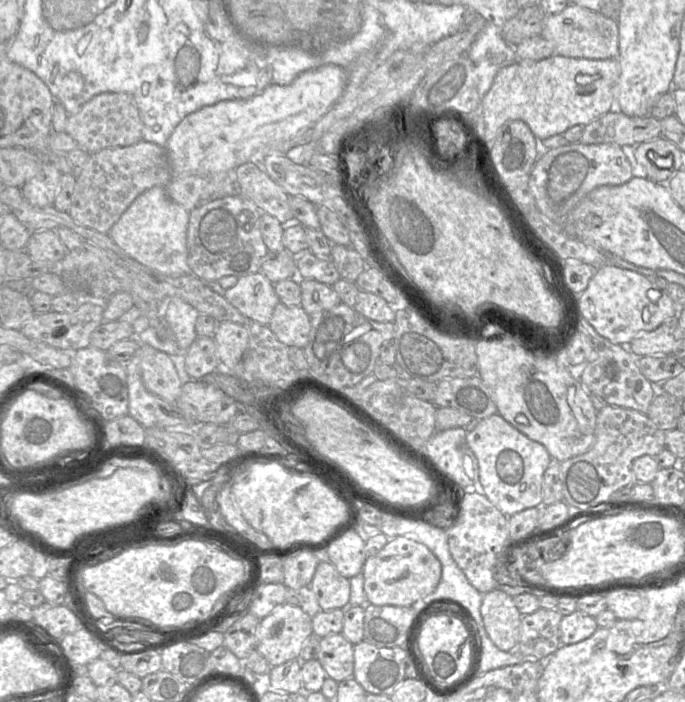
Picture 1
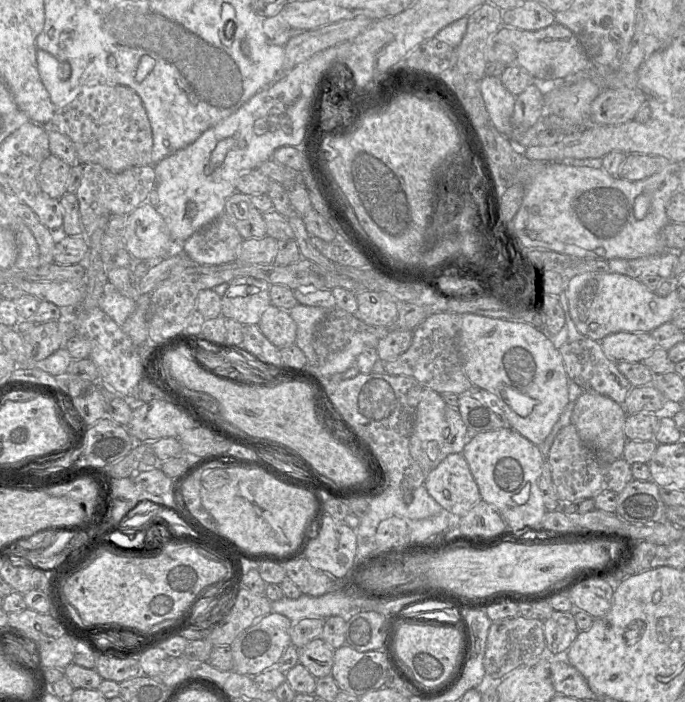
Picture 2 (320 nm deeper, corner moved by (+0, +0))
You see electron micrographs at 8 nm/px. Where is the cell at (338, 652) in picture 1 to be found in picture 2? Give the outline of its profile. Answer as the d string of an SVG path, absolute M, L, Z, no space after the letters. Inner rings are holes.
M315 638L298 648L298 660L316 678L330 675L334 650L321 638Z

